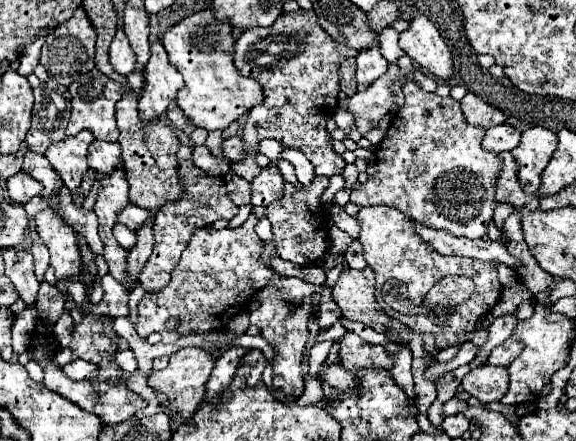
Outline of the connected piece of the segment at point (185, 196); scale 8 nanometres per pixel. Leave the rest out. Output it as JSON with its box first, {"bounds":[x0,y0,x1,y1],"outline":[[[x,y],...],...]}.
{"bounds":[140,160,238,294],"outline":[[[182,160],[178,164],[178,174],[180,174],[180,186],[182,186],[182,196],[174,202],[166,202],[160,206],[156,212],[156,230],[154,230],[154,252],[150,260],[146,262],[140,278],[140,286],[148,292],[154,294],[162,290],[170,282],[170,272],[180,260],[182,250],[186,248],[190,236],[194,230],[210,226],[212,222],[224,218],[230,220],[232,216],[238,214],[238,206],[230,200],[226,192],[226,180],[220,176],[208,176],[204,170],[192,164],[192,160]]]}

